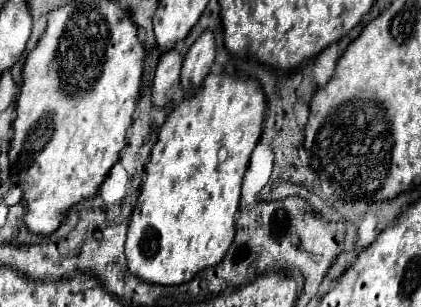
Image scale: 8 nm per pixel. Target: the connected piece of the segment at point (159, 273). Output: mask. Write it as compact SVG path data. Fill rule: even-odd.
M209 73L199 89L195 89L191 95L185 95L177 103L177 107L167 115L163 127L159 129L159 141L153 145L149 163L145 165L147 179L141 185L141 195L137 199L137 205L135 205L133 213L131 213L131 221L129 221L129 229L127 229L127 243L125 243L125 255L127 255L127 263L129 263L131 273L135 273L139 279L143 279L147 283L181 285L181 283L187 283L197 271L201 271L205 267L213 267L223 259L223 255L229 249L229 245L233 241L233 235L235 235L235 213L239 211L241 183L243 183L243 177L245 177L245 171L247 171L251 151L255 149L255 145L261 137L263 117L265 117L265 93L263 93L257 79L245 76Z

